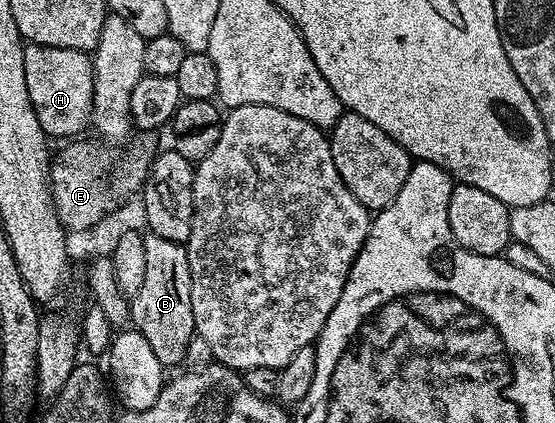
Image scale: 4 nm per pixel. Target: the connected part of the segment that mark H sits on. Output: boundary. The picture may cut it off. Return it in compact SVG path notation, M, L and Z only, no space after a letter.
M28 43L23 50L25 58L25 86L29 90L29 102L33 102L33 110L37 114L37 122L41 122L41 130L46 132L48 137L55 136L71 136L67 138L75 138L79 131L84 127L88 127L91 121L91 107L93 106L93 66L91 65L91 56L86 52L78 52L77 50L69 50L68 48L58 48L57 46L45 46L44 44Z

